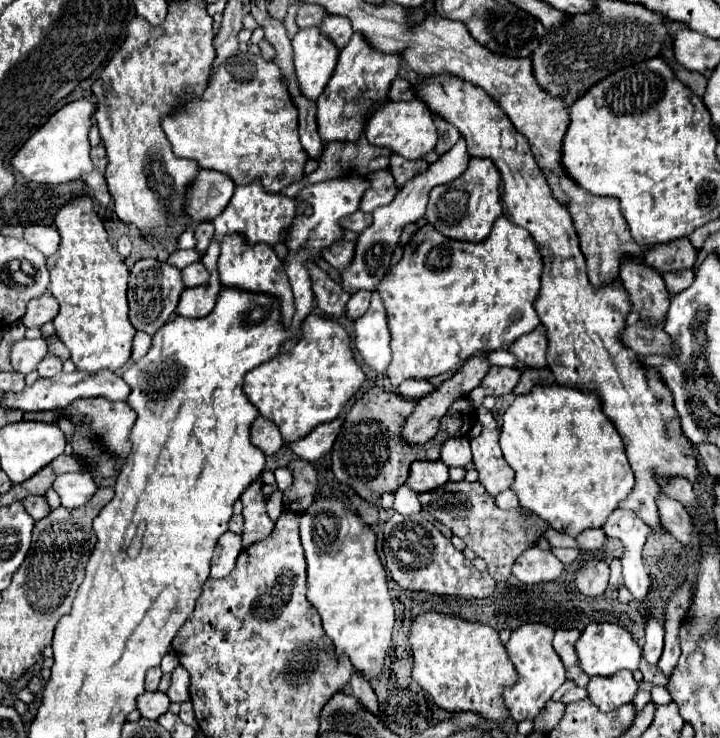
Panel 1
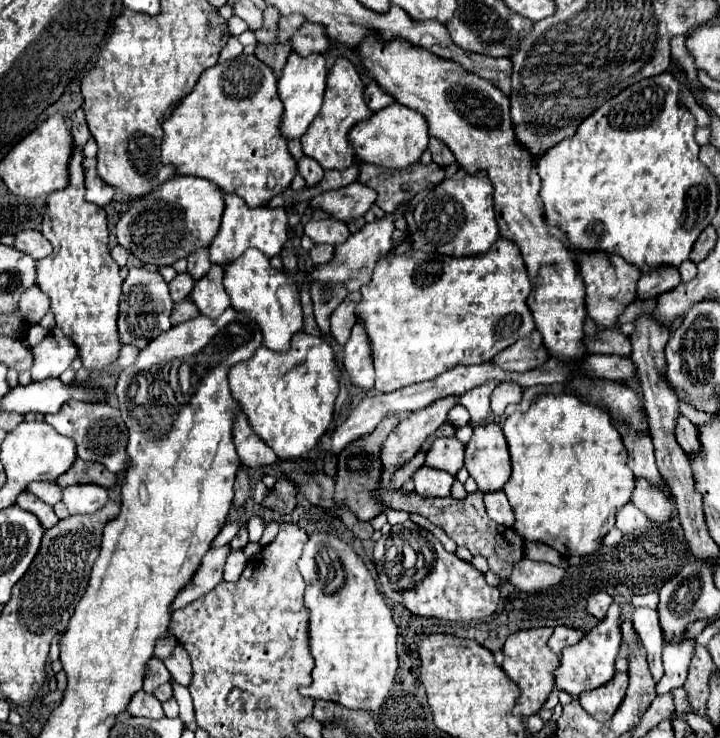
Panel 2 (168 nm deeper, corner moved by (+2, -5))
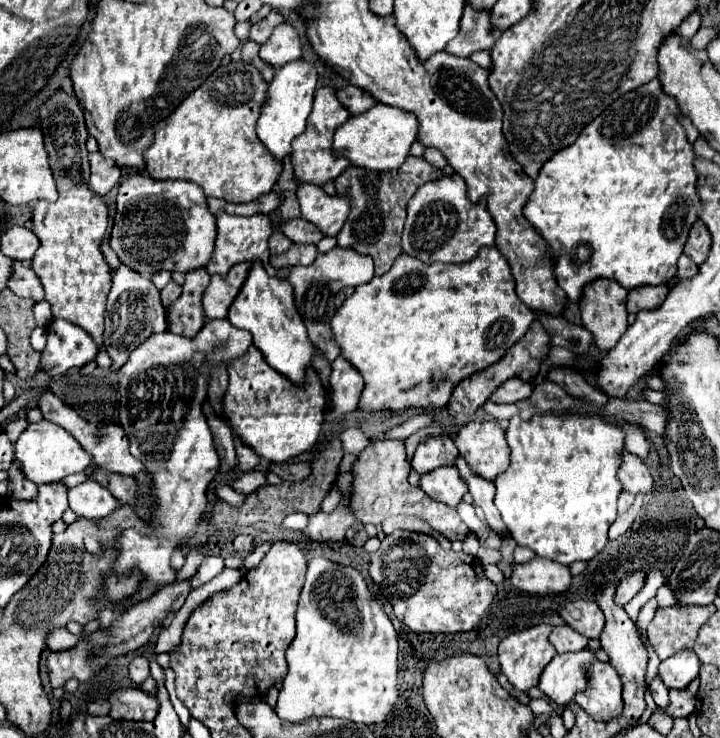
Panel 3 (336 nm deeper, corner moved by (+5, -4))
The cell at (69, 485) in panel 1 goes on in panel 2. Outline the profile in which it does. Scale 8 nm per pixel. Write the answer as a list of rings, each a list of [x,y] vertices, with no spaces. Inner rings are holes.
[[[71,485],[63,489],[63,503],[69,513],[95,513],[109,501],[107,489],[101,485]]]

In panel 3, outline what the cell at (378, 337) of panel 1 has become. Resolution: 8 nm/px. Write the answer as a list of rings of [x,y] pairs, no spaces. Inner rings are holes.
[[[338,356],[332,362],[332,374],[330,374],[330,402],[332,402],[332,412],[328,414],[328,420],[340,418],[342,414],[358,408],[360,402],[360,392],[364,390],[364,378],[344,356]]]

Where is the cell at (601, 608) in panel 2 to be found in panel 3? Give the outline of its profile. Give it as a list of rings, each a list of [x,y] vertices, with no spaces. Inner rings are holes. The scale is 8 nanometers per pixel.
[[[576,600],[564,606],[560,616],[572,626],[576,632],[590,640],[598,640],[604,630],[604,614],[600,606],[592,600]]]

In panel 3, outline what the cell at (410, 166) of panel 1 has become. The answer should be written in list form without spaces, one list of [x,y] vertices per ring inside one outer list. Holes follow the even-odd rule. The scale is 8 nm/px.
[[[408,156],[406,162],[392,172],[366,172],[358,166],[348,166],[336,180],[336,192],[352,200],[352,210],[338,234],[338,246],[350,246],[362,254],[374,258],[374,274],[384,274],[392,266],[394,258],[402,254],[400,236],[406,220],[408,200],[428,180],[440,178],[442,170],[428,164],[424,158]]]

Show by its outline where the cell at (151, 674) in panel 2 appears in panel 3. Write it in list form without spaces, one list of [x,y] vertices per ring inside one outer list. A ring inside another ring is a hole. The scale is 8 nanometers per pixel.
[[[136,656],[132,662],[130,662],[130,680],[136,684],[136,686],[140,686],[148,676],[150,676],[150,662],[148,662],[148,658],[144,658],[144,656]]]

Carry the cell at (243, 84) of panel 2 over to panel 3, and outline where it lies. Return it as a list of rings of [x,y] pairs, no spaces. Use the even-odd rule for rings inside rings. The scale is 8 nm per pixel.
[[[238,60],[216,68],[216,72],[166,118],[166,122],[156,124],[156,140],[146,152],[148,174],[154,180],[196,182],[206,196],[224,198],[234,204],[248,204],[262,194],[268,194],[282,172],[282,162],[270,154],[256,136],[256,120],[260,118],[260,108],[264,106],[266,96],[268,82],[264,82],[262,72],[256,70],[256,66]]]

